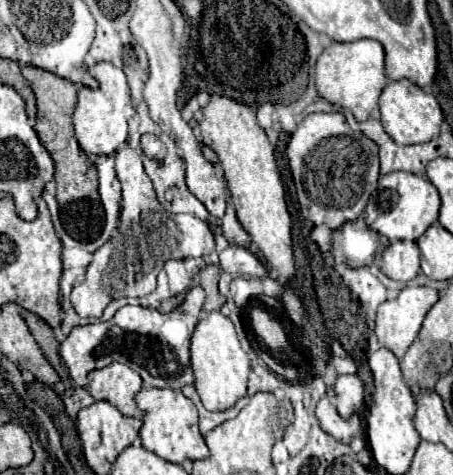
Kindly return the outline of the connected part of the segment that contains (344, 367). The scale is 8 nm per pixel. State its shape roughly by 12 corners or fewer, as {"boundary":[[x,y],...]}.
{"boundary":[[332,356],[328,365],[338,375],[355,374],[356,364],[351,357]]}

